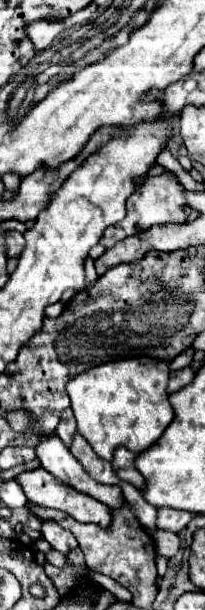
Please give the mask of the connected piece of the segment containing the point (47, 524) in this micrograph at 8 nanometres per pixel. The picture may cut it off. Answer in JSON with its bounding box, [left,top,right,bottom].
[42,521,78,553]

